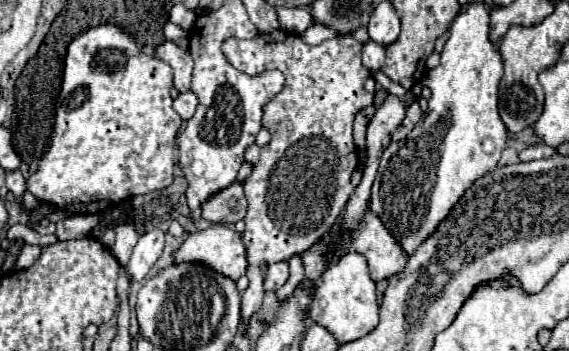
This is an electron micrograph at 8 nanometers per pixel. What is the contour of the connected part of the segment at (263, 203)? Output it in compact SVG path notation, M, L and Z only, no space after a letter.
M274 30L252 40L230 38L222 50L228 62L246 74L276 68L286 78L282 92L264 108L262 124L272 134L272 140L262 148L260 160L244 182L248 214L242 240L246 244L250 286L242 294L242 316L250 318L262 304L262 278L268 262L306 252L344 212L354 192L350 176L358 168L352 122L362 108L372 104L374 96L364 90L370 70L362 66L362 44L352 34L308 46L298 34Z

